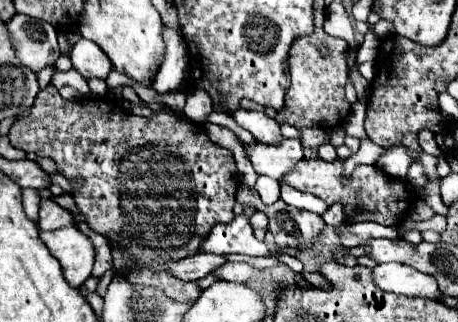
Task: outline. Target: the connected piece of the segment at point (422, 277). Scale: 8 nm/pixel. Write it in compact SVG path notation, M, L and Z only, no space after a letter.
M397 262L377 264L371 276L373 276L373 282L377 282L377 286L385 292L395 292L395 294L405 294L405 296L441 298L433 276L423 274L405 264L397 264Z

